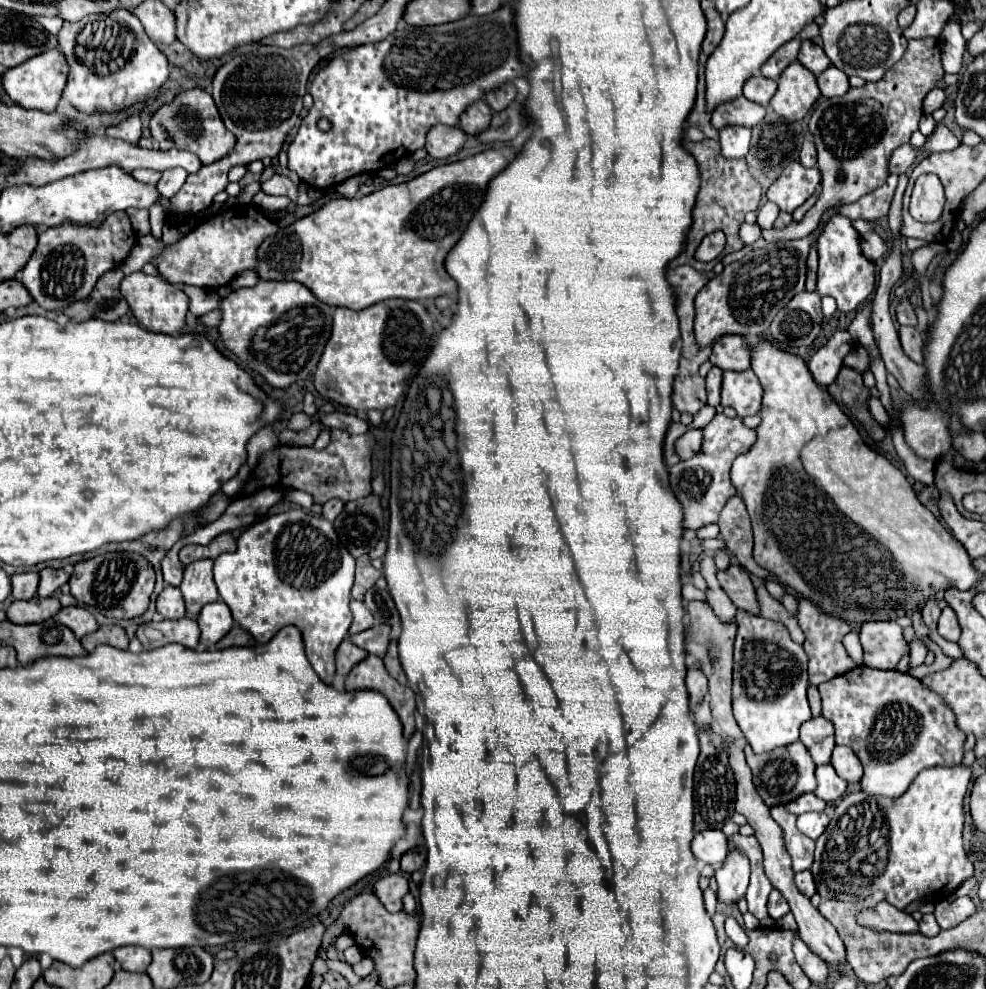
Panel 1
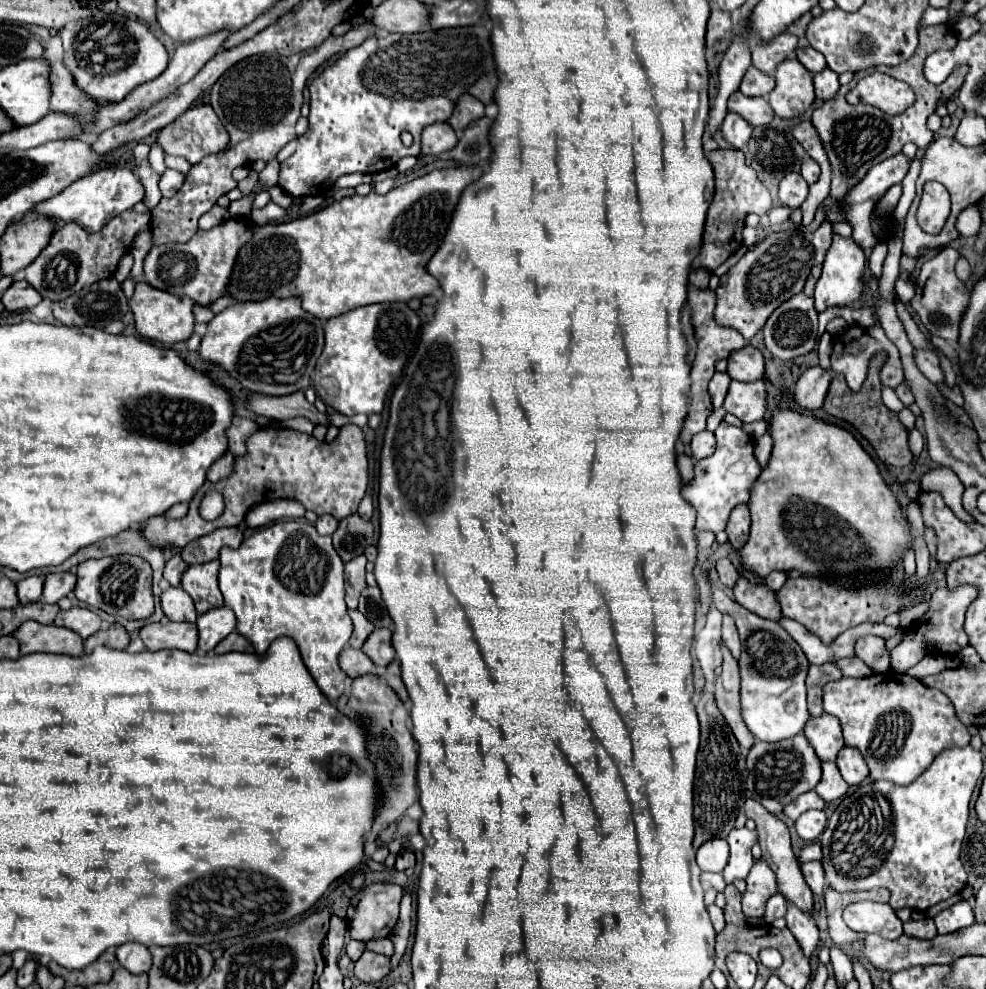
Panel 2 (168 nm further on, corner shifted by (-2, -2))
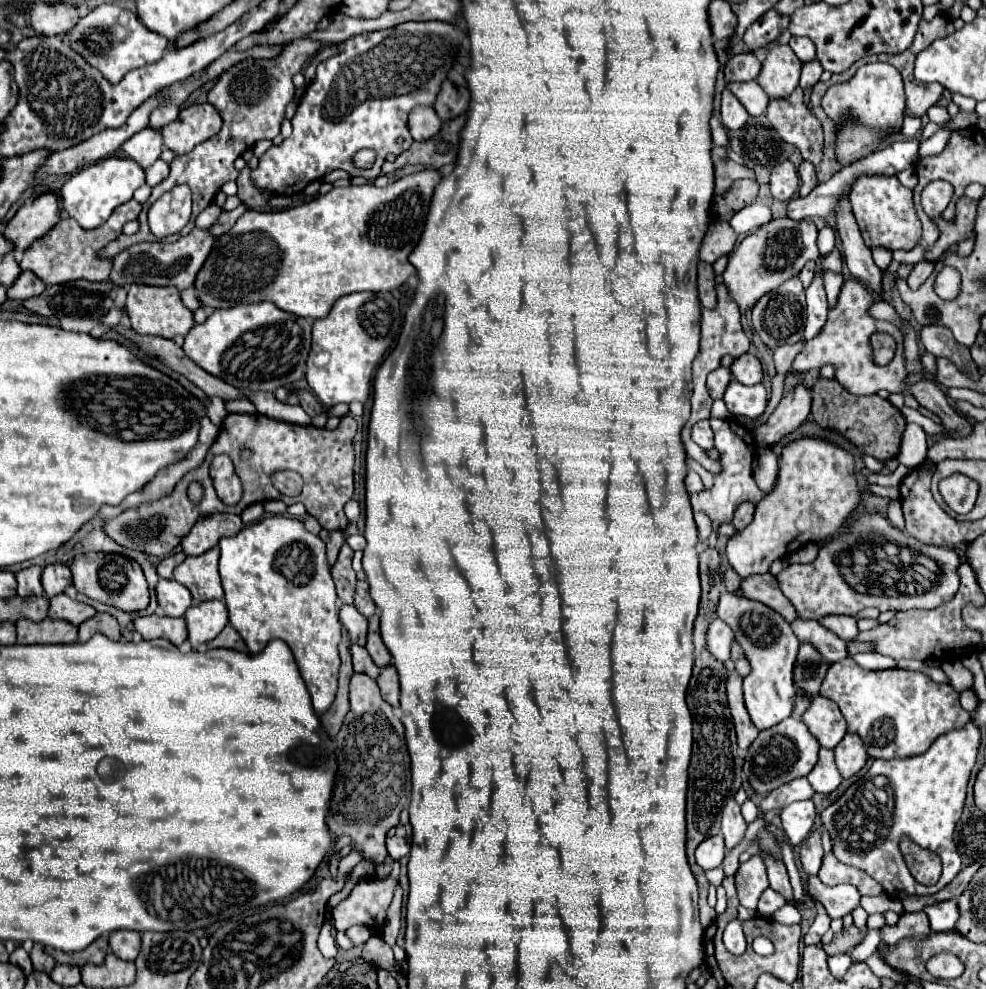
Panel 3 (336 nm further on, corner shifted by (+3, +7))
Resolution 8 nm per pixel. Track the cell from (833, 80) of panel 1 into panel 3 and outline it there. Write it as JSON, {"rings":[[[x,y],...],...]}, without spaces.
{"rings":[[[812,60],[812,62],[806,62],[802,66],[802,76],[800,76],[800,88],[812,88],[818,80],[820,80],[820,74],[822,74],[822,66],[818,60]]]}

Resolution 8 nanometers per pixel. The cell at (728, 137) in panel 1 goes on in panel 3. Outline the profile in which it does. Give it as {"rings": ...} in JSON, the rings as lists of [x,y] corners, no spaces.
{"rings":[[[726,88],[722,92],[722,124],[728,130],[738,130],[748,120],[746,108],[738,102],[738,98]]]}

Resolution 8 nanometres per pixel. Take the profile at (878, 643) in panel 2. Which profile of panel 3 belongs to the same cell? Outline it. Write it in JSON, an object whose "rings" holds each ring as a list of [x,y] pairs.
{"rings":[[[830,614],[826,618],[820,618],[818,622],[822,622],[822,626],[826,626],[828,630],[834,630],[834,634],[838,634],[838,638],[842,638],[846,642],[854,640],[858,634],[858,626],[856,626],[856,620],[852,616]]]}

